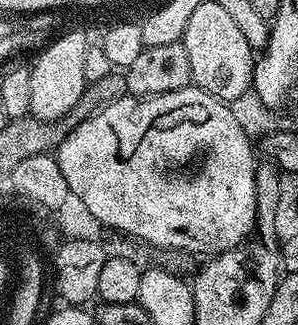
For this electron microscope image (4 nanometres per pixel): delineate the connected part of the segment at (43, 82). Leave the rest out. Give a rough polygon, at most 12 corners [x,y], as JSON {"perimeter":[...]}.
{"perimeter":[[63,32],[29,66],[29,116],[59,121],[86,89],[88,38]]}

